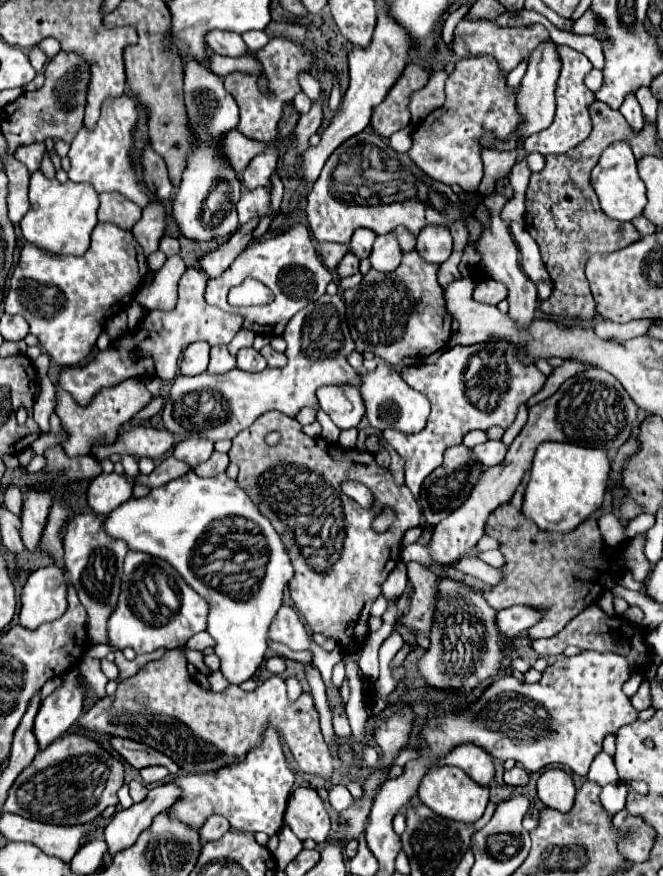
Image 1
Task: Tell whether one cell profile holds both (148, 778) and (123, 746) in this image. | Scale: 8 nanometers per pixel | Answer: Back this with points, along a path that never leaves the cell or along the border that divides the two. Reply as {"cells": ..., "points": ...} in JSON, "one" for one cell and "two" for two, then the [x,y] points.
{"cells":"two","points":[[140,771],[143,768],[157,765],[164,766],[165,768],[167,768],[167,770],[169,770],[170,773]]}

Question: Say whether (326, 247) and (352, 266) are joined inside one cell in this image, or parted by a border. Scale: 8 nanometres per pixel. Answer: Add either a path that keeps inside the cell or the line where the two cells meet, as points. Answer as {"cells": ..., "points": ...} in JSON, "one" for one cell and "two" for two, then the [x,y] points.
{"cells":"two","points":[[335,274],[339,262],[343,259],[343,256],[345,256],[345,254],[347,254],[347,252],[350,251]]}

